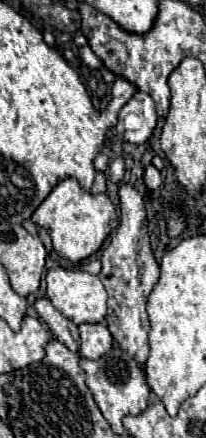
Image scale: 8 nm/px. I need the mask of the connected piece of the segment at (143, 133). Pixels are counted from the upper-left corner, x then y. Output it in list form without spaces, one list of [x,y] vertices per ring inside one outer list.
[[[137,90],[135,96],[119,112],[117,132],[125,142],[143,144],[151,138],[155,124],[157,112],[151,96]]]

